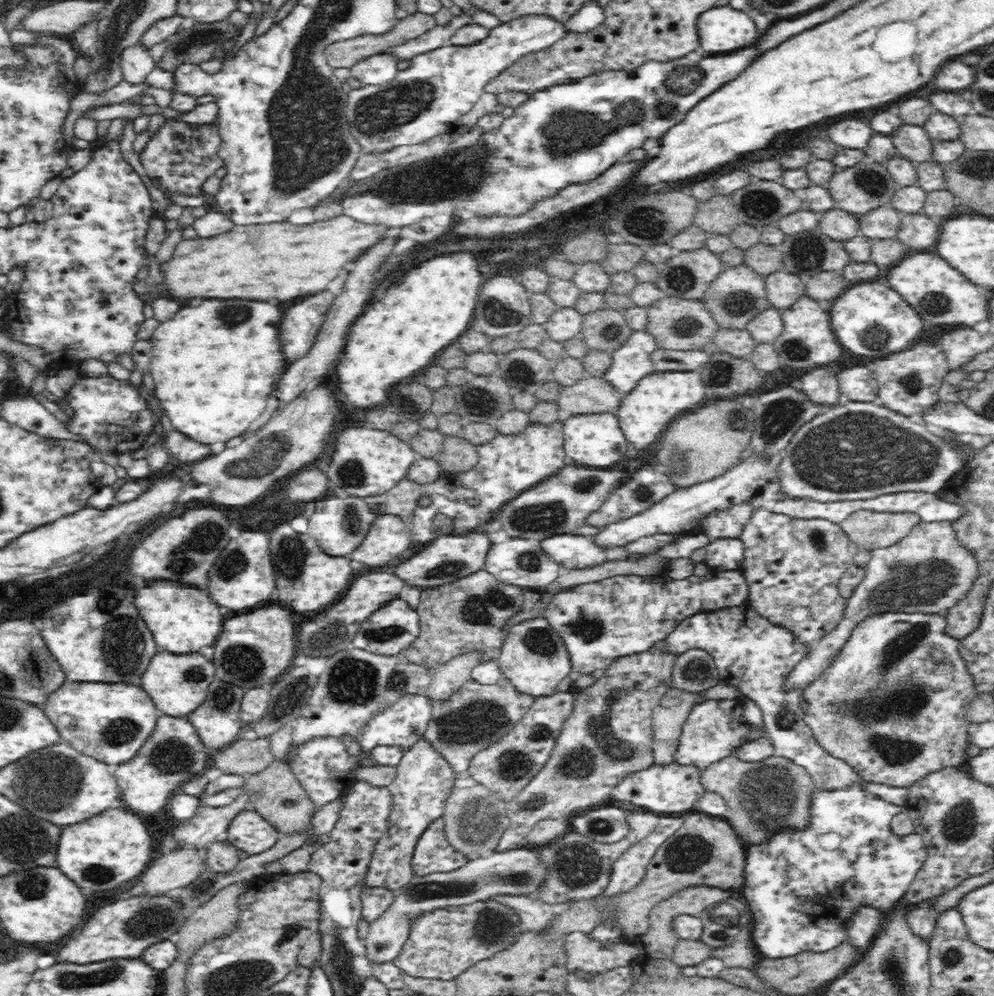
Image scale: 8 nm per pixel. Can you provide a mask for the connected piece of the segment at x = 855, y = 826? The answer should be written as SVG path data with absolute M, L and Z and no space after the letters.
M858 785L850 789L838 789L835 792L816 790L812 795L814 795L814 801L811 802L811 824L806 829L802 832L784 832L772 837L767 844L747 847L747 885L743 886L742 895L747 906L747 915L754 924L754 943L766 960L786 959L806 952L827 952L827 950L835 948L847 938L845 923L856 906L860 906L861 903L871 903L881 912L889 910L892 904L908 890L927 857L927 847L921 834L915 832L907 837L892 836L891 820L904 811L904 807L890 804L874 794L864 792Z

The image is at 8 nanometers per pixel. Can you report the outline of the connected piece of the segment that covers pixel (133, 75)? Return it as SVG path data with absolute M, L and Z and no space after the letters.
M140 43L130 46L120 54L123 80L132 84L144 82L144 78L156 68L150 52Z

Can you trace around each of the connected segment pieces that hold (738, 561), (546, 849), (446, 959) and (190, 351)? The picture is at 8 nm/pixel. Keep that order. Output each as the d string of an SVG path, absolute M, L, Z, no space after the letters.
M715 539L704 551L705 564L711 568L725 571L742 570L744 560L744 545L740 539Z
M624 811L626 812L626 822L630 832L628 836L620 840L620 842L613 845L598 843L587 839L585 836L576 834L576 831L572 830L570 833L566 833L566 836L560 837L556 841L552 841L550 845L544 845L543 847L535 848L540 851L543 858L546 859L547 865L550 866L551 876L547 878L547 884L544 888L539 890L538 896L532 896L533 898L539 898L544 902L560 906L562 902L565 902L569 897L574 898L590 898L596 896L605 886L608 876L610 865L623 853L628 850L633 843L640 842L641 839L650 834L656 827L659 817L651 812L645 813L644 811Z
M490 898L462 906L421 911L408 920L409 936L393 964L414 978L452 980L478 962L494 958L524 934L525 928L510 906Z
M204 298L198 306L188 306L182 308L172 320L165 320L153 332L149 339L152 344L152 357L149 362L149 372L153 381L156 382L155 393L160 400L166 416L172 420L174 430L184 434L188 440L200 442L200 444L216 444L216 442L230 442L236 436L242 436L246 430L250 430L252 422L266 410L266 400L274 388L276 376L280 374L280 368L284 368L284 350L280 348L280 340L278 340L278 330L280 330L280 320L284 316L284 310L280 310L280 306L276 306L276 302L256 302L256 300L244 300L244 298Z

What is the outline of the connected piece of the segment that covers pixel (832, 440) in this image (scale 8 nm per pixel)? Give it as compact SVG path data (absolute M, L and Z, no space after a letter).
M848 402L826 408L822 414L803 424L780 455L782 491L789 499L810 499L825 503L867 501L882 494L923 491L939 494L965 471L959 454L938 438L933 429L914 418L904 416L871 402Z

